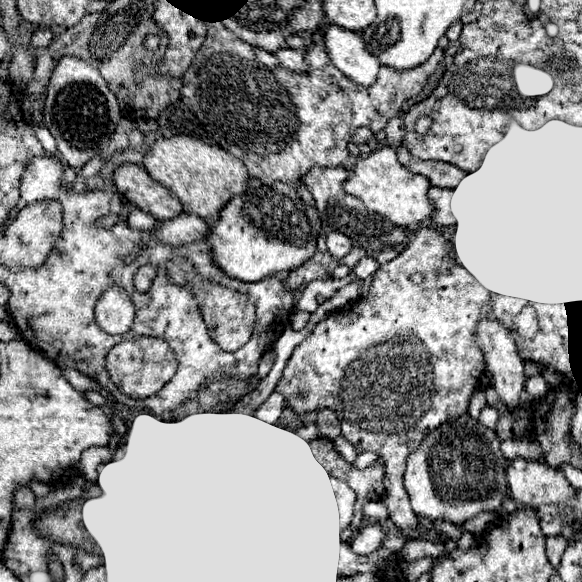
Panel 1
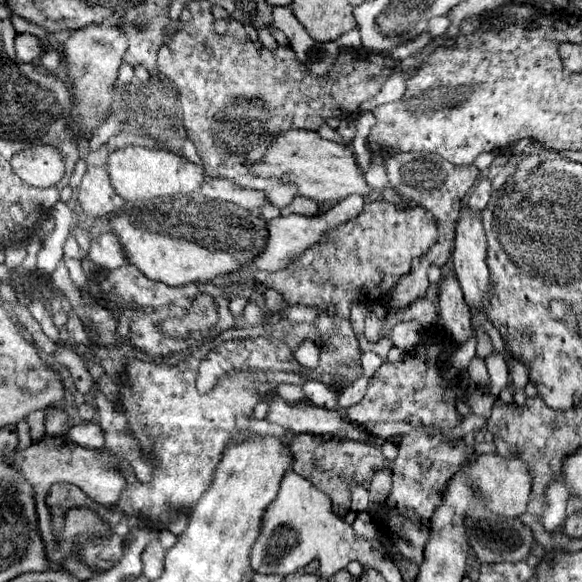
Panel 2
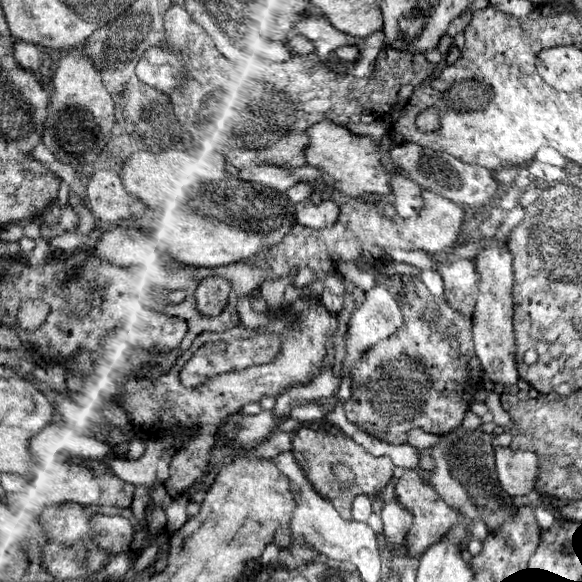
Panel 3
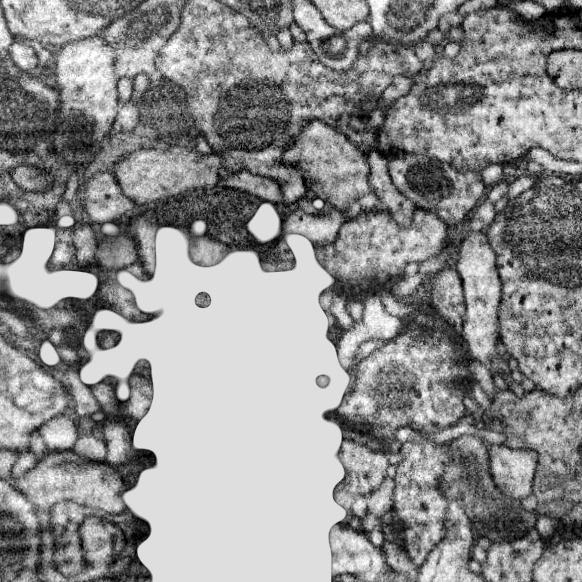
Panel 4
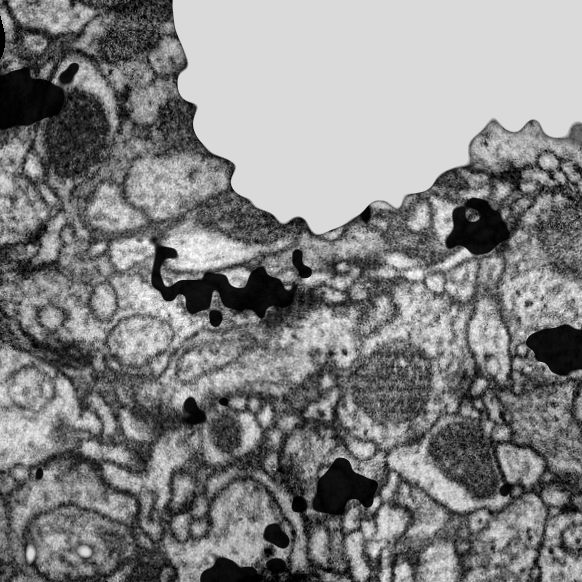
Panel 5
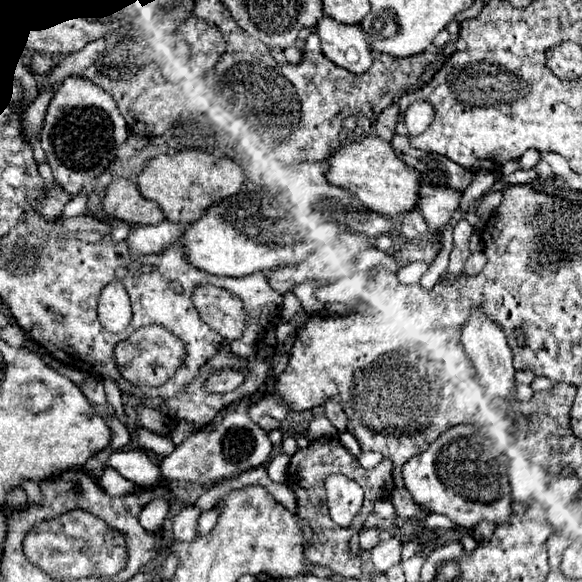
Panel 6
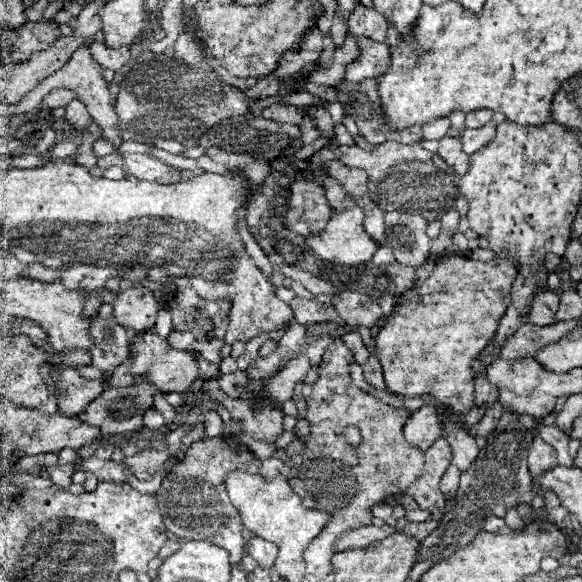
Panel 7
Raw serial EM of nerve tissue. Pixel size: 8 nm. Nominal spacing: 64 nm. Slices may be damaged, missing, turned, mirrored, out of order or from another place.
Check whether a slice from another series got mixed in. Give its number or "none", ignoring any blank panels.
7

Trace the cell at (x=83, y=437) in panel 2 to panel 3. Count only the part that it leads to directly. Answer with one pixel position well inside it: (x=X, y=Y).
(x=84, y=447)

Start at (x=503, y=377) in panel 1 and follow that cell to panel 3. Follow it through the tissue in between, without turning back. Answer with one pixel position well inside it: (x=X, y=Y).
(x=494, y=343)

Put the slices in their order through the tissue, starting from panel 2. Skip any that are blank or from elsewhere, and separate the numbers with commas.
2, 4, 3, 5, 6, 1

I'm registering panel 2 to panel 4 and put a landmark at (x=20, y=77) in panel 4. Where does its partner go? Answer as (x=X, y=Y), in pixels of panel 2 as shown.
(x=24, y=66)

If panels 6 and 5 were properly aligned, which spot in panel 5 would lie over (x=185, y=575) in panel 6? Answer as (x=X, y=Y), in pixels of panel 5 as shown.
(x=187, y=575)

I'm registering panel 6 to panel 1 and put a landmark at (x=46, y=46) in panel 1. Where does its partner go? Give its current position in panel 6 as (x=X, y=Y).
(x=47, y=72)

